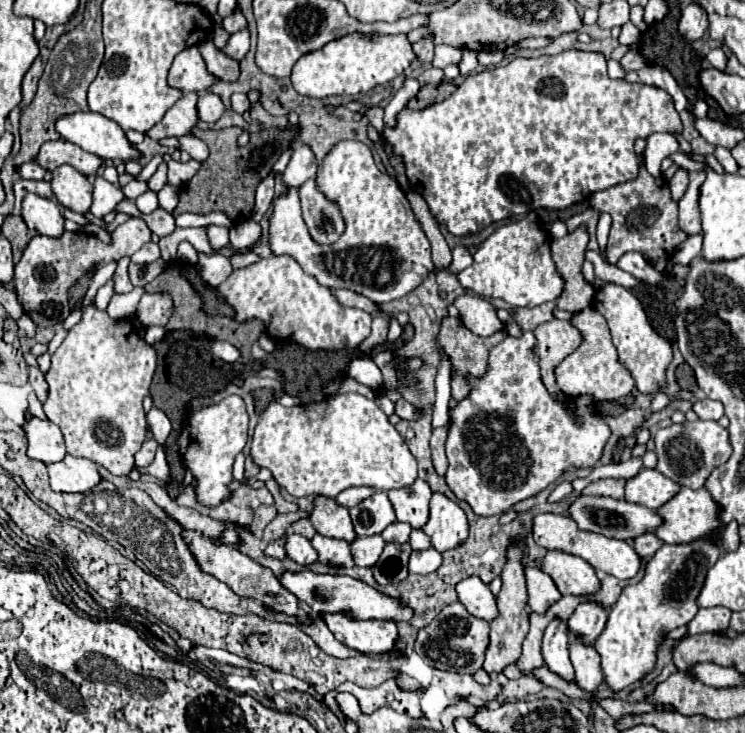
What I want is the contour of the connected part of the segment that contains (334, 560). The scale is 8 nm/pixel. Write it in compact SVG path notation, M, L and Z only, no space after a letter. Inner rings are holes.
M316 534L312 538L312 546L318 552L318 560L322 564L328 564L328 566L346 566L346 568L354 566L348 542Z

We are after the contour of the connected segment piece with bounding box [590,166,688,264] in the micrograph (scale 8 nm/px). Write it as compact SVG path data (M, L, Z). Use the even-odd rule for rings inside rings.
M644 166L640 168L638 178L592 194L590 206L612 216L612 230L606 248L606 260L610 264L616 264L626 252L638 252L644 256L644 260L670 260L674 248L688 238L678 228L678 204L670 202L668 182L664 178L652 178ZM650 220L654 220L654 224L648 224Z

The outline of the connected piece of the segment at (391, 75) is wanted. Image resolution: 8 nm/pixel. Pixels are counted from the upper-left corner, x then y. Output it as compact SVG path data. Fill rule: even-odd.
M348 34L338 42L330 42L322 50L306 54L300 58L292 70L292 86L310 98L326 96L358 96L370 92L372 88L386 84L400 76L410 62L414 60L412 44L404 34L396 36L366 36L366 34Z

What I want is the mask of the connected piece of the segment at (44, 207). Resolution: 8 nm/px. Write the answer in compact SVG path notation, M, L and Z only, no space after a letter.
M28 194L22 202L22 218L30 230L42 236L58 238L64 232L64 216L56 200Z

